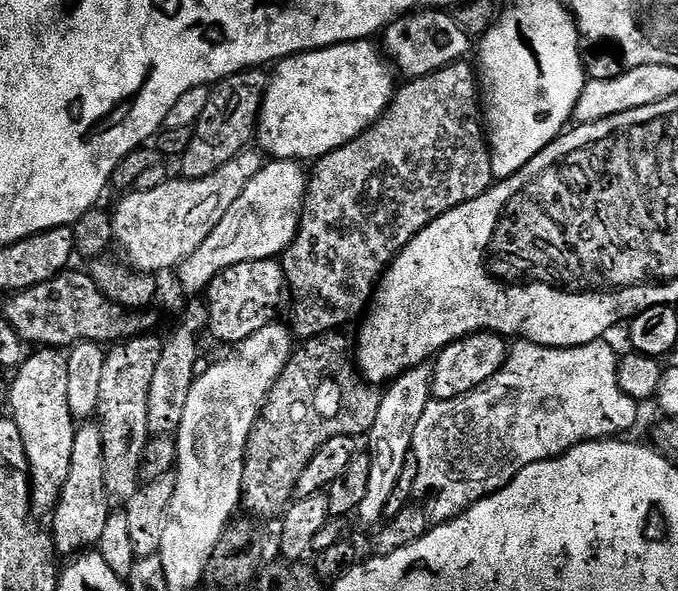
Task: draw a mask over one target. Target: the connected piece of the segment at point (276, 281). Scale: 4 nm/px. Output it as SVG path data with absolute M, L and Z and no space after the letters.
M279 259L271 260L251 260L250 262L238 262L238 266L230 266L222 270L212 279L212 283L206 289L206 303L208 306L208 327L207 331L212 332L216 340L221 340L224 344L237 346L244 339L250 338L252 334L257 334L268 324L277 319L276 311L280 308L280 299L286 296L286 281L284 278L284 265Z

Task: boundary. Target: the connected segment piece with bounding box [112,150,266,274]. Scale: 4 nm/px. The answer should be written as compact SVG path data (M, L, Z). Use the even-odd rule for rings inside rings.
M245 150L222 170L214 170L206 178L186 180L170 178L162 186L154 186L154 190L132 190L120 200L114 211L113 230L115 243L124 251L123 259L135 271L145 274L161 274L179 269L184 261L210 238L214 226L226 218L226 210L238 202L242 190L250 186L250 178L264 169L265 157L256 150Z

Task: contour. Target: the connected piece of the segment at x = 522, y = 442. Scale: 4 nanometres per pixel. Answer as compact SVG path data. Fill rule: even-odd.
M601 338L577 348L547 348L541 344L531 344L528 340L522 340L511 345L508 361L501 366L500 372L490 377L482 387L453 400L437 400L435 398L431 400L426 406L426 411L422 413L418 426L415 427L410 456L414 462L416 459L414 471L417 474L414 481L412 500L423 502L426 505L428 519L433 525L445 524L455 516L461 516L466 509L473 508L478 501L491 496L499 488L506 487L517 474L522 470L526 470L526 466L530 466L534 462L555 460L563 452L568 452L579 444L585 444L587 440L607 440L609 438L620 438L628 434L624 432L630 431L635 426L638 404L637 401L630 399L625 394L622 386L618 386L618 352L615 352L607 344L608 342L607 339Z

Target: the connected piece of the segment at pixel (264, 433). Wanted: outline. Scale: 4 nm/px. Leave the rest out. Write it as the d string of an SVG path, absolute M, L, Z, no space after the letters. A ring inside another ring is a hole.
M329 334L327 336L315 336L312 340L305 340L293 351L292 356L288 360L287 366L282 370L281 376L274 382L273 388L269 391L268 399L263 405L260 417L256 420L256 425L252 428L252 433L248 439L246 446L246 454L244 455L244 490L242 493L242 508L249 517L256 516L276 516L279 517L284 509L292 503L296 495L296 487L298 486L298 478L302 478L302 470L306 470L306 466L310 462L310 458L314 458L314 454L326 442L330 442L330 438L338 438L339 436L354 436L357 438L367 437L374 424L374 420L378 415L378 406L382 395L379 387L373 386L365 382L350 367L350 340L344 334Z

